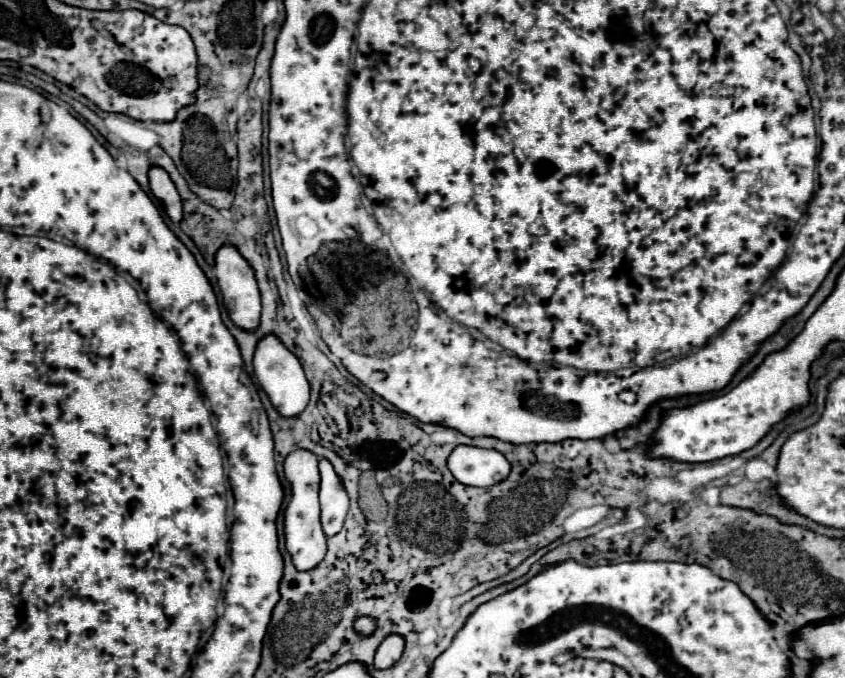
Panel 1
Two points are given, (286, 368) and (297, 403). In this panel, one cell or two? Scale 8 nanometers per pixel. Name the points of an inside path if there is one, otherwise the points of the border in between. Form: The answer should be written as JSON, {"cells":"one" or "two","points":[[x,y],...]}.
{"cells":"one","points":[[289,386]]}

